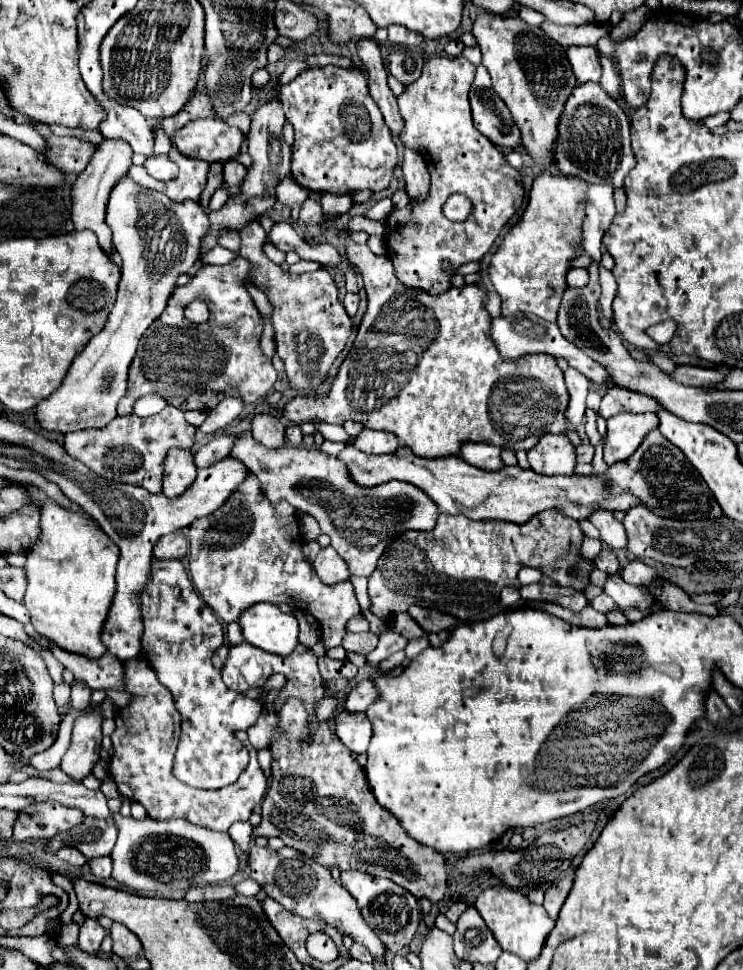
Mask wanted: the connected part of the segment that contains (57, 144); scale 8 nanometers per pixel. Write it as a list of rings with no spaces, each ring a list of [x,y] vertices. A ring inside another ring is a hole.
[[[46,136],[46,162],[60,172],[80,174],[82,168],[90,162],[90,152],[94,152],[94,144],[78,140],[78,138],[60,138]]]

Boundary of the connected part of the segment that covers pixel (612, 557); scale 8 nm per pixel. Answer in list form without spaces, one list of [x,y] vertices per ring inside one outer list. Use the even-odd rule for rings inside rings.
[[[602,548],[600,550],[600,554],[594,558],[594,564],[596,564],[596,568],[600,568],[602,572],[606,572],[606,574],[616,574],[618,570],[620,570],[620,564],[618,564],[618,558],[616,558],[616,554],[610,550],[610,548]]]

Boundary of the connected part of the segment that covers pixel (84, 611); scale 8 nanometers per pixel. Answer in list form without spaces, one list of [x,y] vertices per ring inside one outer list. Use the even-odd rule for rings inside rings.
[[[50,498],[42,504],[40,528],[42,528],[42,536],[38,544],[34,544],[34,548],[26,554],[28,590],[24,596],[24,606],[32,616],[30,622],[40,636],[46,636],[58,648],[98,660],[108,652],[102,642],[102,628],[116,594],[116,564],[118,564],[120,550],[110,540],[110,536],[106,536],[94,522],[88,522],[80,514],[64,510]]]

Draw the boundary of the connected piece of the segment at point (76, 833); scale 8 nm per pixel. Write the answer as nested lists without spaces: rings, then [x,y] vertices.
[[[86,816],[78,826],[58,832],[50,840],[50,852],[56,852],[62,846],[74,846],[80,850],[86,858],[96,856],[108,856],[116,844],[116,828],[112,820],[106,818],[92,818]]]

